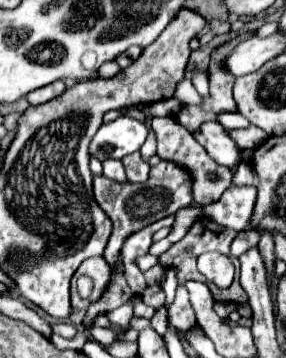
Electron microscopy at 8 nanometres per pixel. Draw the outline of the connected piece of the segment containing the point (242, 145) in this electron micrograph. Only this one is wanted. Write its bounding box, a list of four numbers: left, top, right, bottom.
[230,126,268,150]

